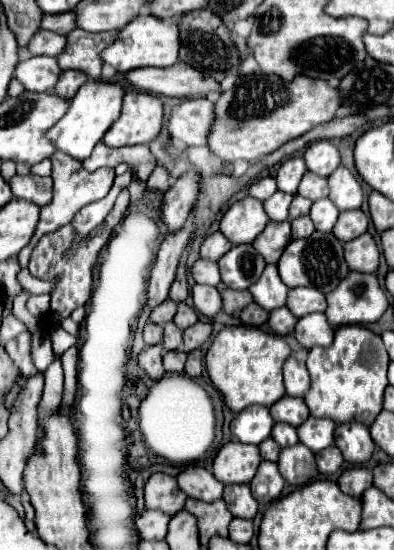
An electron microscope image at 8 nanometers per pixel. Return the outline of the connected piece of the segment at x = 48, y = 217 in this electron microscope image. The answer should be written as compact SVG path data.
M55 152L51 156L51 162L53 162L53 172L51 172L51 178L53 178L53 200L47 206L41 208L41 218L39 218L37 230L35 230L31 242L17 256L22 269L28 267L31 252L33 252L33 248L37 246L37 242L39 242L39 238L43 234L59 230L61 226L65 226L65 224L69 224L73 220L77 210L81 210L83 206L87 206L87 204L91 204L95 200L101 200L109 192L109 188L113 184L113 178L115 178L115 172L111 168L99 168L95 172L87 172L79 160L75 160L71 156L65 156L63 152Z

